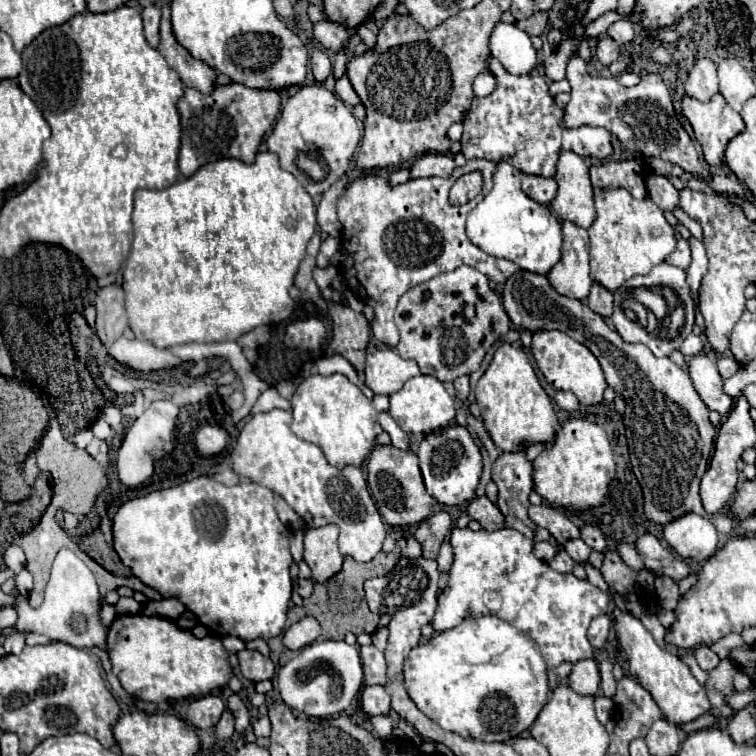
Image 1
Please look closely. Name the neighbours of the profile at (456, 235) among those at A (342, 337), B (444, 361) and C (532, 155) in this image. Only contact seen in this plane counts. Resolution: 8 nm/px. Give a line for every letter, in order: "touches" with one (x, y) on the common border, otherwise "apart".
A: touches (370, 330)
B: touches (425, 282)
C: touches (484, 158)

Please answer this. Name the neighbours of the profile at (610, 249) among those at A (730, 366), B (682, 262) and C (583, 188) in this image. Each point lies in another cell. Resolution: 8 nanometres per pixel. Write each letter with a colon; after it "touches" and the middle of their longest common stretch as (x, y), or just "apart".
A: apart
B: touches (673, 250)
C: touches (594, 209)

